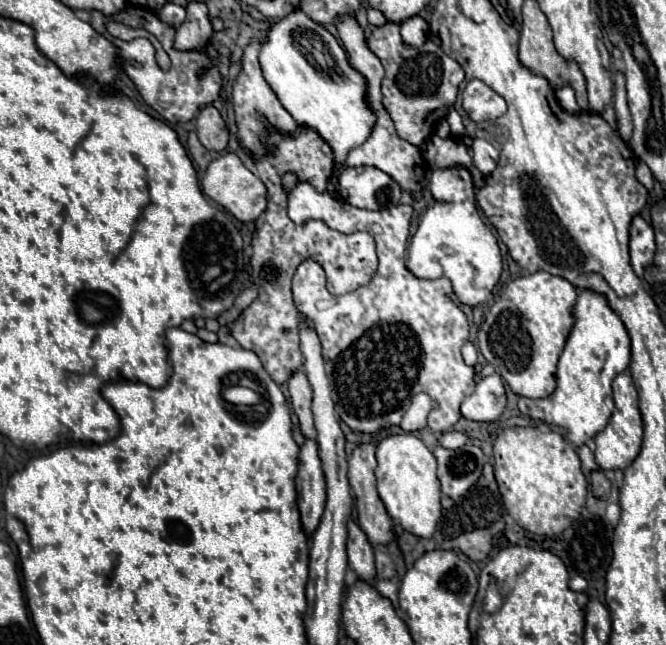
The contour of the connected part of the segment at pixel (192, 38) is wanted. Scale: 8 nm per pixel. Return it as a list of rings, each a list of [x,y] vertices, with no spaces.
[[[188,3],[186,13],[188,13],[186,21],[176,29],[176,41],[174,41],[174,47],[182,51],[206,45],[214,33],[204,3]]]

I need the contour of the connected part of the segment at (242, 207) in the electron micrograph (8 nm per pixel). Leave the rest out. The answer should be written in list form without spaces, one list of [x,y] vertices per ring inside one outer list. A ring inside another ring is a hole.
[[[224,153],[208,165],[208,169],[202,177],[202,191],[244,223],[256,221],[258,215],[266,209],[266,187],[264,187],[264,183],[250,169],[246,169],[246,165],[234,153]]]

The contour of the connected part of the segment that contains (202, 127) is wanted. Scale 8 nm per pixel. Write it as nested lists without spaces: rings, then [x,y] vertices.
[[[214,105],[200,109],[196,117],[196,133],[200,143],[210,151],[222,151],[228,145],[228,129]]]

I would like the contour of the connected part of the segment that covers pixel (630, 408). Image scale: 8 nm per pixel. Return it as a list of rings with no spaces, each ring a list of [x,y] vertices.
[[[620,373],[612,383],[612,391],[614,391],[616,411],[612,413],[612,419],[606,425],[606,429],[600,431],[594,439],[596,441],[596,463],[604,471],[606,469],[626,469],[640,453],[642,433],[644,433],[642,417],[640,417],[640,409],[638,409],[638,393],[636,393],[636,387],[632,383],[630,373]]]

